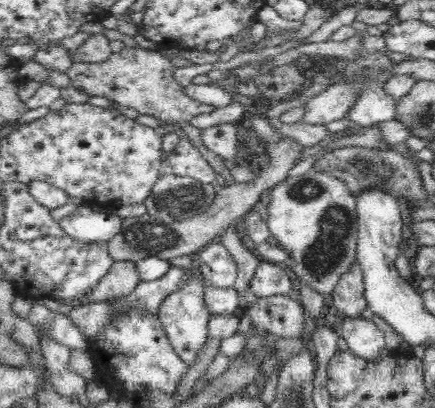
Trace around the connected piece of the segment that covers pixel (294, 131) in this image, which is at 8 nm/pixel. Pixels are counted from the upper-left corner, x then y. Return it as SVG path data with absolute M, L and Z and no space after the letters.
M268 117L270 125L284 138L294 139L304 148L314 147L332 133L325 125L307 124L306 122L284 123L280 118Z

